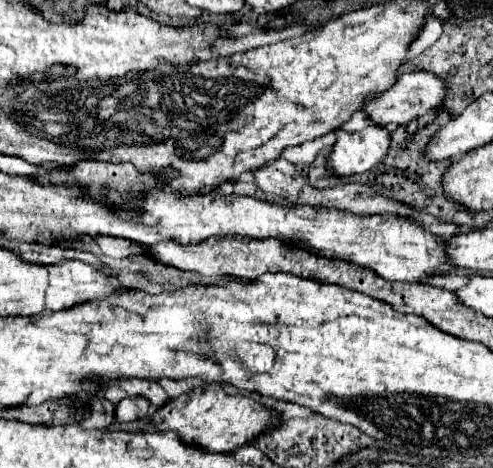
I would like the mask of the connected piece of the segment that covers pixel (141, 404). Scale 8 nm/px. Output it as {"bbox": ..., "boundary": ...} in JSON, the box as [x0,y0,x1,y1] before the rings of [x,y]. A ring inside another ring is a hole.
{"bbox":[116,396,150,422],"boundary":[[[132,396],[124,398],[116,404],[116,422],[134,422],[148,414],[150,402],[144,396]]]}

